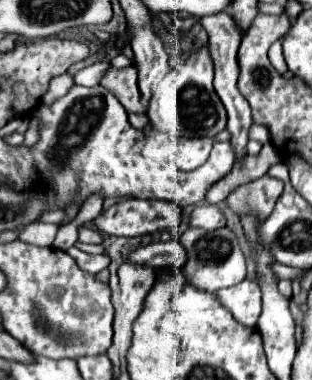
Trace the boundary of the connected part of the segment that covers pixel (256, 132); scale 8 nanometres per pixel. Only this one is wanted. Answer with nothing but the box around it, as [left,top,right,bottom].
[249,122,270,145]

